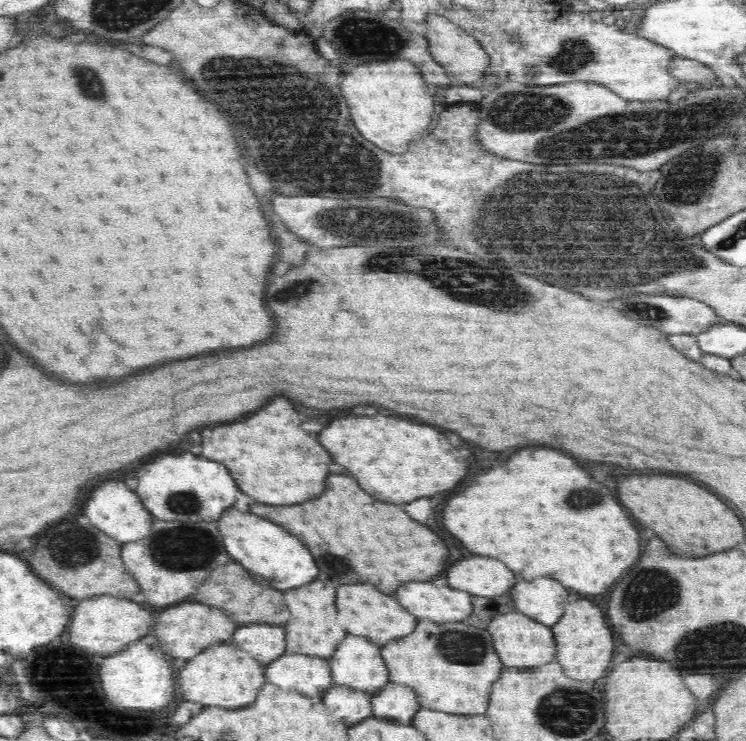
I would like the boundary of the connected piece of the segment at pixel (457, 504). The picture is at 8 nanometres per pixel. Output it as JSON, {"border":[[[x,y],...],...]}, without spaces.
{"border":[[[552,448],[522,450],[502,466],[474,478],[474,484],[446,504],[442,520],[450,534],[454,534],[470,552],[502,560],[514,570],[516,578],[530,581],[538,576],[550,576],[562,586],[582,594],[606,592],[640,558],[640,534],[616,502],[614,494],[588,476],[570,456]]]}

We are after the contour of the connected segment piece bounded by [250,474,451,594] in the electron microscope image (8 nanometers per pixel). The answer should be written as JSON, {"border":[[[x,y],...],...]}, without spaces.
{"border":[[[332,474],[326,492],[298,506],[250,506],[250,512],[268,518],[298,536],[312,552],[318,568],[340,584],[368,582],[384,594],[394,594],[404,582],[442,578],[448,563],[448,546],[424,524],[412,520],[394,504],[384,504],[366,494],[352,476]]]}

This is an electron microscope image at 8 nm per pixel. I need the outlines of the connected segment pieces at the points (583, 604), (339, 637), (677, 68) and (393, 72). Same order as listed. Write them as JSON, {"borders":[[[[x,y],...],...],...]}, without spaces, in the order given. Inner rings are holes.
{"borders":[[[[578,600],[568,604],[560,621],[551,627],[556,641],[556,660],[566,676],[576,680],[598,680],[608,674],[612,662],[612,634],[604,620],[602,610],[590,600]]],[[[314,580],[308,586],[283,592],[291,617],[283,625],[286,637],[286,651],[290,653],[300,652],[328,660],[336,652],[340,642],[349,634],[337,621],[336,586],[332,586],[330,582]]],[[[677,55],[670,62],[668,71],[679,81],[692,86],[700,86],[701,88],[706,88],[709,85],[720,86],[723,83],[728,83],[725,78],[721,77],[709,66],[697,60],[690,60]]],[[[409,60],[366,62],[344,76],[342,94],[360,134],[390,154],[404,154],[412,140],[424,137],[434,114],[433,88]]]]}

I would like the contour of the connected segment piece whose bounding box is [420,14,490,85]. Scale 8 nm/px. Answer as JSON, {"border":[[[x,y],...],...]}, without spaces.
{"border":[[[429,14],[420,30],[423,33],[423,38],[428,41],[430,56],[449,72],[454,83],[470,85],[487,76],[485,70],[489,68],[489,54],[486,54],[482,45],[473,36],[470,36],[458,25],[442,15]]]}

